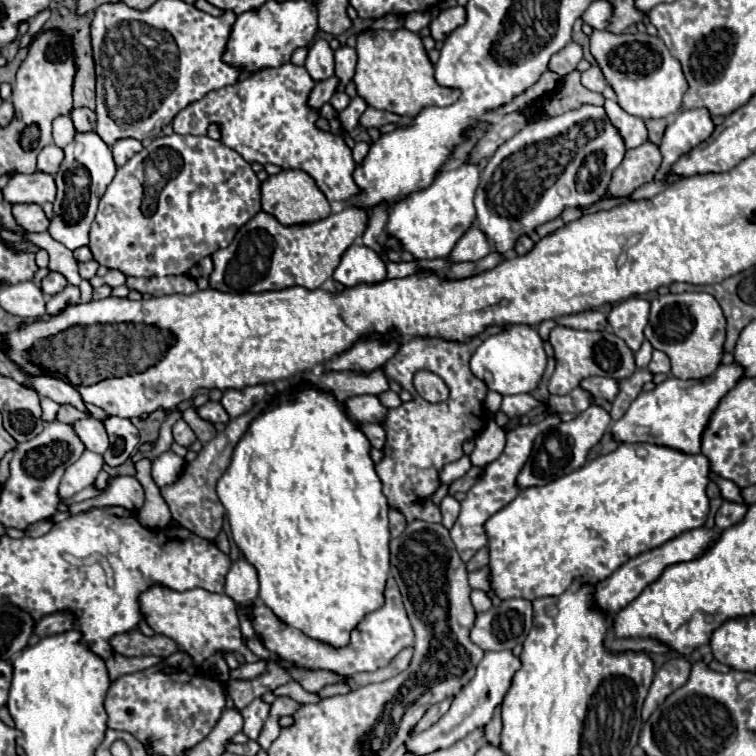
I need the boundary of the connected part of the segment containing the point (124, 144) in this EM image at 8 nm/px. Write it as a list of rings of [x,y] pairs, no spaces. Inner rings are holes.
[[[123,138],[123,140],[117,140],[113,144],[113,158],[115,158],[115,164],[117,166],[123,166],[127,160],[131,160],[137,152],[143,150],[143,144],[135,138]]]

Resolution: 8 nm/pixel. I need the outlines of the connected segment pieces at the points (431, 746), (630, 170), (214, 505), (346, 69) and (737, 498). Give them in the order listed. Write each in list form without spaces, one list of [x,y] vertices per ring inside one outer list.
[[[511,650],[485,652],[483,660],[477,666],[477,674],[455,696],[449,712],[437,724],[433,724],[429,730],[419,732],[413,738],[407,738],[407,750],[415,752],[415,754],[429,754],[439,748],[449,748],[451,744],[455,744],[457,740],[461,740],[463,736],[467,736],[475,728],[489,724],[489,720],[495,714],[495,708],[503,702],[503,696],[507,694],[511,680],[519,668],[521,668],[521,660]]]
[[[647,142],[627,152],[623,164],[615,170],[609,184],[609,196],[629,196],[635,188],[651,182],[661,166],[661,152],[655,144]]]
[[[267,402],[263,404],[257,404],[251,412],[239,416],[239,418],[233,418],[225,432],[217,434],[211,442],[207,442],[203,446],[203,450],[197,454],[197,458],[193,462],[187,462],[183,474],[179,476],[179,480],[175,484],[169,484],[167,488],[161,490],[161,496],[165,498],[173,518],[187,530],[191,530],[193,534],[205,538],[205,540],[215,540],[217,534],[221,532],[223,528],[223,516],[225,516],[225,508],[223,504],[219,502],[217,498],[217,492],[215,492],[215,486],[217,486],[217,480],[223,476],[223,472],[227,470],[229,462],[231,462],[231,454],[233,454],[233,448],[235,444],[239,442],[239,438],[243,436],[243,432],[247,430],[247,424],[267,406]]]
[[[341,46],[341,48],[335,52],[335,74],[337,74],[339,80],[341,80],[339,90],[345,90],[345,84],[353,78],[353,74],[355,74],[355,64],[357,64],[357,54],[355,54],[353,48]]]
[[[711,472],[711,480],[715,480],[719,484],[719,490],[721,490],[721,496],[729,502],[737,502],[737,504],[745,504],[743,496],[741,496],[741,488],[737,484],[731,484],[731,480],[723,480],[719,476],[715,476]]]

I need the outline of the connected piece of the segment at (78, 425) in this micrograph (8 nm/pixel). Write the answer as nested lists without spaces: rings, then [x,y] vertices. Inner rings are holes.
[[[85,418],[85,420],[77,420],[73,424],[73,428],[87,450],[103,454],[109,448],[109,438],[107,438],[107,430],[105,430],[103,422],[99,422],[95,418]]]

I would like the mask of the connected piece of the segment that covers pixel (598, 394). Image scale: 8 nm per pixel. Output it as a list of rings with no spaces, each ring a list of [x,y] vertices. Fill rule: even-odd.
[[[591,376],[591,378],[581,380],[579,386],[583,390],[587,390],[595,400],[607,400],[607,402],[613,402],[619,392],[619,380],[615,380],[615,378]]]

